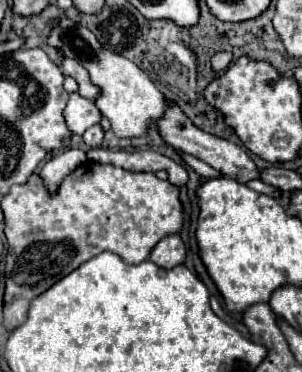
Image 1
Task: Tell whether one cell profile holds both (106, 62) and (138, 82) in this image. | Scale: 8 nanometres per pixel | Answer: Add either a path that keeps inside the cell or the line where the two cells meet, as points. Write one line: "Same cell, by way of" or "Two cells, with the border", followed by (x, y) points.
Same cell, by way of (123, 70)

